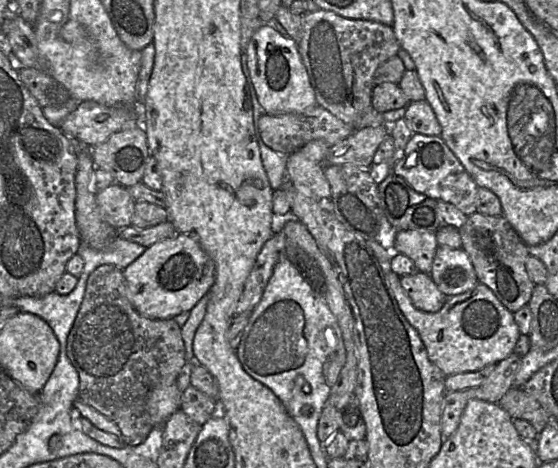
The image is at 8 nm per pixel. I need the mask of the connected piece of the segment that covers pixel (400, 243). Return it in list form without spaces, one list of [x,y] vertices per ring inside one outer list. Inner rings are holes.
[[[397,231],[394,248],[397,252],[408,256],[419,272],[429,274],[438,248],[436,232]]]

